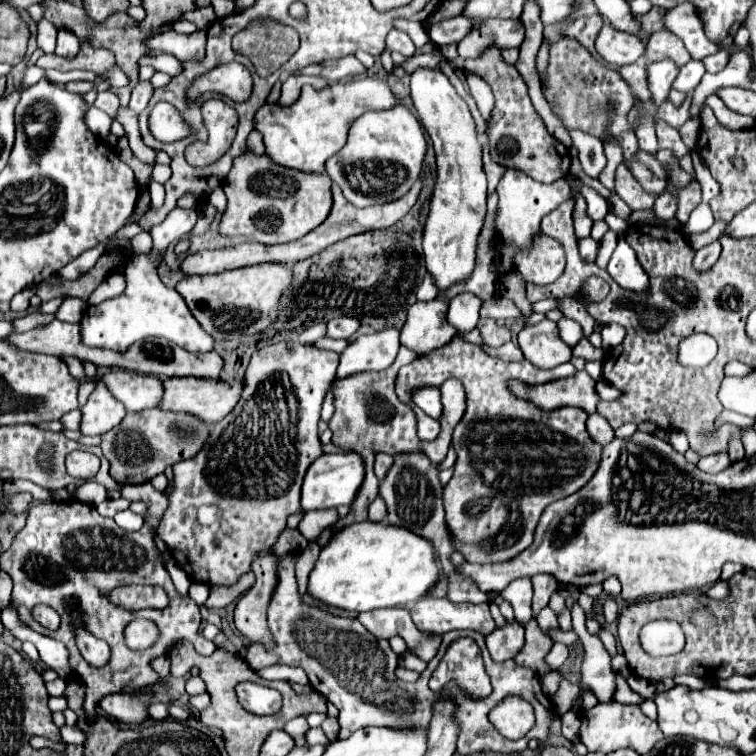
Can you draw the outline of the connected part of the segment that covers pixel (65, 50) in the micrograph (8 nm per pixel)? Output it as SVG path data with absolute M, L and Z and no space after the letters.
M58 29L58 45L56 45L56 53L64 55L64 57L74 57L80 49L80 41L78 37L68 31L68 29Z

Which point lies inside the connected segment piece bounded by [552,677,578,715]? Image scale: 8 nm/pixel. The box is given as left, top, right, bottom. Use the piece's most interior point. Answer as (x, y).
(563, 701)

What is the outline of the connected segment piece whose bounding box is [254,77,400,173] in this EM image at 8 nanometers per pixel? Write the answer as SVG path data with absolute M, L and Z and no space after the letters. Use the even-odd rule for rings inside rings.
M354 79L348 83L332 83L316 91L310 85L302 89L302 95L290 107L280 107L276 103L262 105L254 115L254 129L264 135L266 153L284 167L296 171L324 173L326 161L336 155L338 149L346 145L348 129L356 117L368 111L384 111L400 105L386 79Z

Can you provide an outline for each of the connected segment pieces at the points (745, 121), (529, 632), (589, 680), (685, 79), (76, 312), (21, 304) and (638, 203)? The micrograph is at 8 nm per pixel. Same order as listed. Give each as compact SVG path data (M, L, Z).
M714 93L706 99L706 103L708 103L708 107L714 111L716 119L718 119L722 125L726 125L726 127L730 127L730 129L750 129L750 127L754 127L754 119L752 119L752 117L748 117L748 115L738 115L738 113L734 113L734 111L730 111L720 99L716 99Z
M532 617L528 623L526 623L526 645L524 649L514 657L516 663L520 665L526 665L530 669L536 669L536 673L544 675L550 671L548 663L544 661L544 657L548 655L552 647L552 641L542 633L542 629L538 627L536 619Z
M580 633L580 643L584 647L582 659L582 681L594 691L600 703L614 701L616 691L616 675L610 669L610 655L604 649L602 641L594 635Z
M690 61L690 63L686 63L686 65L682 67L680 75L678 75L676 81L672 83L672 89L682 91L682 93L690 93L690 91L694 91L694 87L700 83L700 79L702 79L704 73L706 73L706 71L704 71L702 61Z
M66 297L66 299L62 301L62 305L58 307L58 311L54 313L54 317L62 319L62 321L72 321L72 317L82 319L82 315L84 315L84 309L86 309L86 307L88 307L88 305L86 305L86 301L76 299L76 297Z
M28 287L28 289L20 291L20 293L16 293L16 295L12 297L10 309L12 309L12 311L26 311L26 309L28 309L28 301L30 301L32 295L36 295L36 287Z
M618 165L615 171L615 190L631 210L644 210L654 205L654 195L646 193L640 183L632 177L626 165Z

